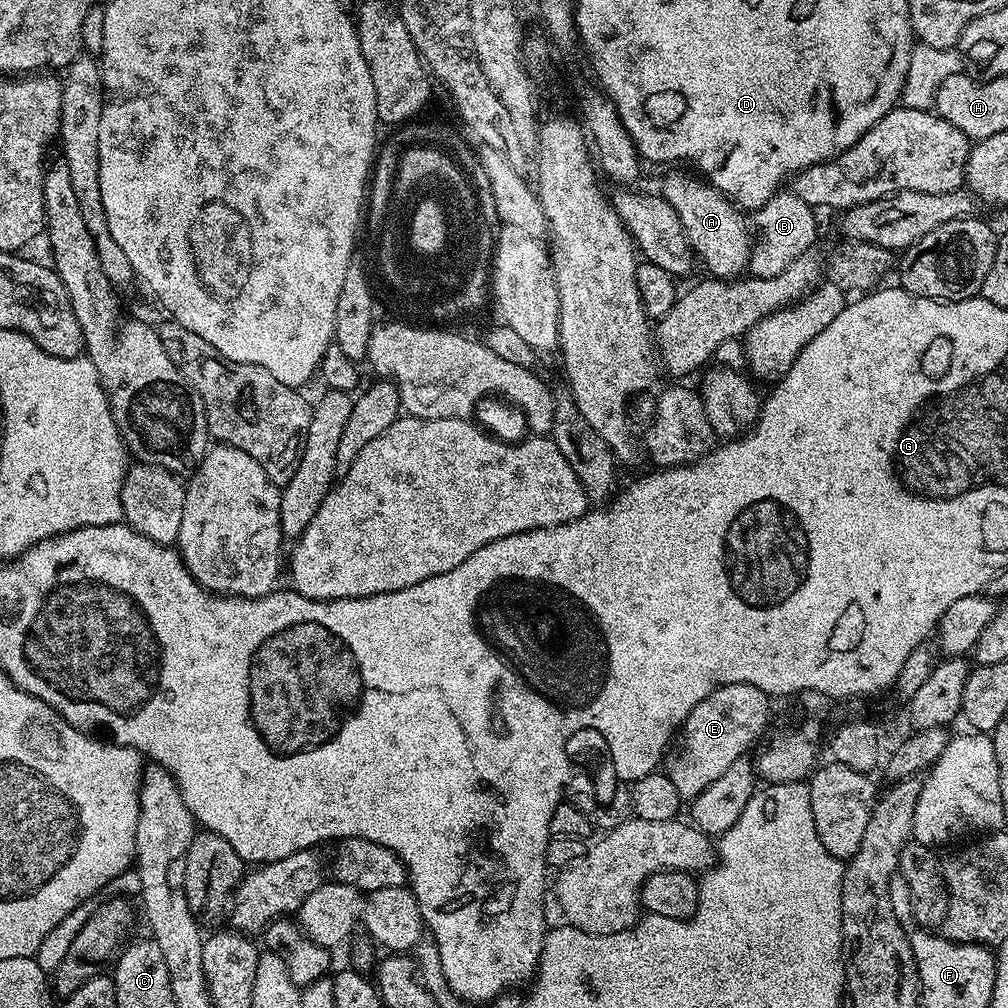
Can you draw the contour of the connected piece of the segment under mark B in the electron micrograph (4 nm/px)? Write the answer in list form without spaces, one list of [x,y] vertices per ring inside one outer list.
[[[780,190],[770,197],[762,207],[753,211],[753,227],[756,239],[753,243],[748,272],[751,277],[777,277],[782,270],[786,270],[795,258],[809,251],[818,232],[815,209],[804,200],[798,198],[790,190]]]

